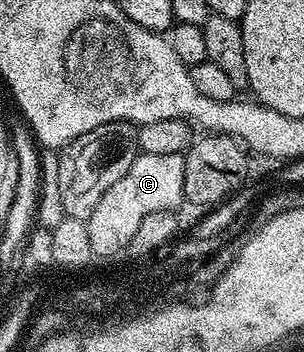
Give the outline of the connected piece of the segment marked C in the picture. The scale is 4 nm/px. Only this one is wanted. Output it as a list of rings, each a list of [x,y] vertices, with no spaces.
[[[138,153],[131,168],[123,172],[123,180],[115,180],[115,184],[111,184],[107,192],[103,192],[103,200],[99,200],[95,212],[91,212],[87,223],[91,228],[90,244],[97,246],[100,253],[110,253],[113,249],[119,248],[122,241],[129,238],[131,232],[139,232],[139,224],[143,224],[143,220],[151,216],[151,212],[176,211],[177,205],[182,205],[185,197],[184,167],[184,153],[167,156]]]

